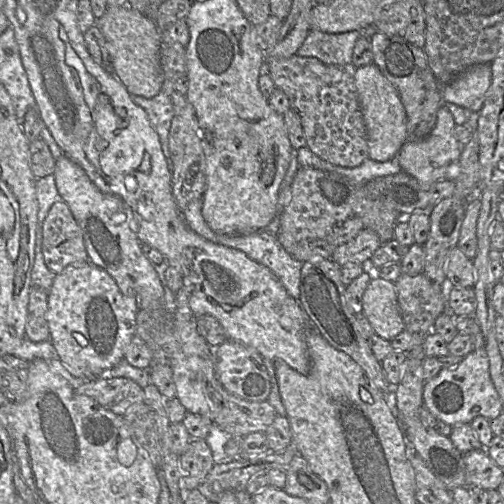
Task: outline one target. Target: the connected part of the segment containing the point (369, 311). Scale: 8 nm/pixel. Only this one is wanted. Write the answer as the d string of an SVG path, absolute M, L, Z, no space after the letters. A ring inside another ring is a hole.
M379 276L371 279L363 294L362 314L368 319L374 333L387 341L392 341L406 329L398 307L395 283Z

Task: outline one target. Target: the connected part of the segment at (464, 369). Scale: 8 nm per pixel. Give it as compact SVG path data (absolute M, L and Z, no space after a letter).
M484 347L474 349L454 368L442 368L423 388L424 406L450 426L470 424L477 416L493 420L503 412L502 402L491 380L489 358Z

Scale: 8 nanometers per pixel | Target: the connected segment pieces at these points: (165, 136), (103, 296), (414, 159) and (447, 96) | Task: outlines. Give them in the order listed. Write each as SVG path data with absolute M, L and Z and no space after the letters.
M160 91L152 98L132 95L132 99L147 113L152 127L159 136L161 148L171 173L172 161L169 151L169 132L174 115L171 95L169 96Z
M89 261L74 264L56 274L48 292L47 322L50 341L59 359L75 377L108 376L136 334L137 297L121 293L115 280Z
M442 105L437 112L437 121L430 134L421 139L407 140L397 154L402 172L412 176L421 184L453 179L462 151L462 145L455 135L455 125L451 112Z
M490 64L466 69L443 87L443 102L451 102L473 112L481 110L492 81Z

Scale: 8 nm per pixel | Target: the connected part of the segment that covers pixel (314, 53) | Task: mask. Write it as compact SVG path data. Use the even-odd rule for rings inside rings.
M374 25L366 27L363 31L353 30L338 34L311 29L298 49L297 55L317 58L324 64L351 64L356 41L361 36L370 38L376 32L378 30Z

